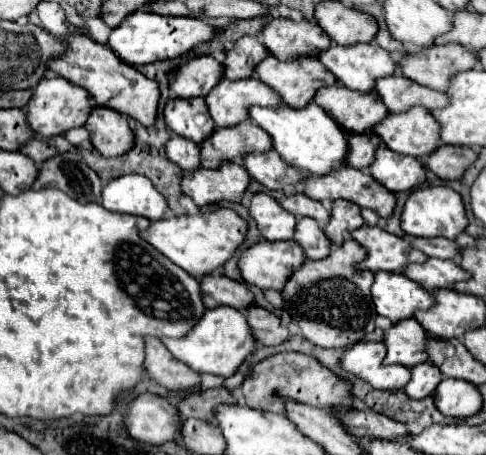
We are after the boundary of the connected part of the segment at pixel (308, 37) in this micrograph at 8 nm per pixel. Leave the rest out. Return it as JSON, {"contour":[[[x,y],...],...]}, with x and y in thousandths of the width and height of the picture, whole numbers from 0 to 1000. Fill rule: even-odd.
{"contour":[[[558,40],[537,66],[541,101],[570,127],[640,123],[652,110],[677,105],[677,79],[644,44]]]}

